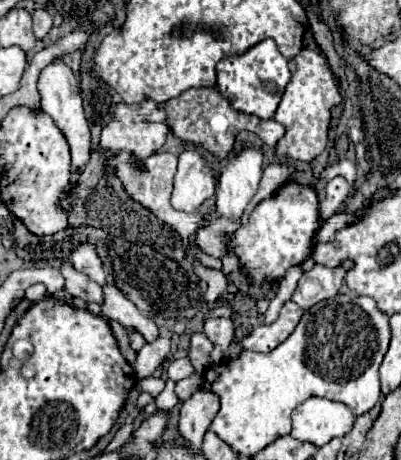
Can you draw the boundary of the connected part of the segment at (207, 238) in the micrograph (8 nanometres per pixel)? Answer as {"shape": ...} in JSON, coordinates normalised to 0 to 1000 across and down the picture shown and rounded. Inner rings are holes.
{"shape":[[[554,470],[539,474],[519,496],[499,500],[489,513],[489,535],[524,552],[524,557],[564,557],[564,530],[559,530],[559,509],[584,504],[603,483],[579,483],[579,478],[559,478]]]}

